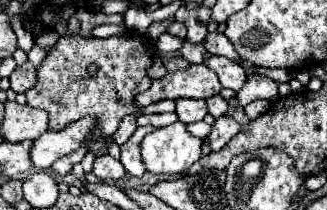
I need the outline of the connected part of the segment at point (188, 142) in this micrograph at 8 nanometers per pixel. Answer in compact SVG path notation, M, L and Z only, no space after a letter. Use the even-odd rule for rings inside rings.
M182 121L154 129L142 141L146 169L156 175L178 175L202 157L202 139L188 133Z

